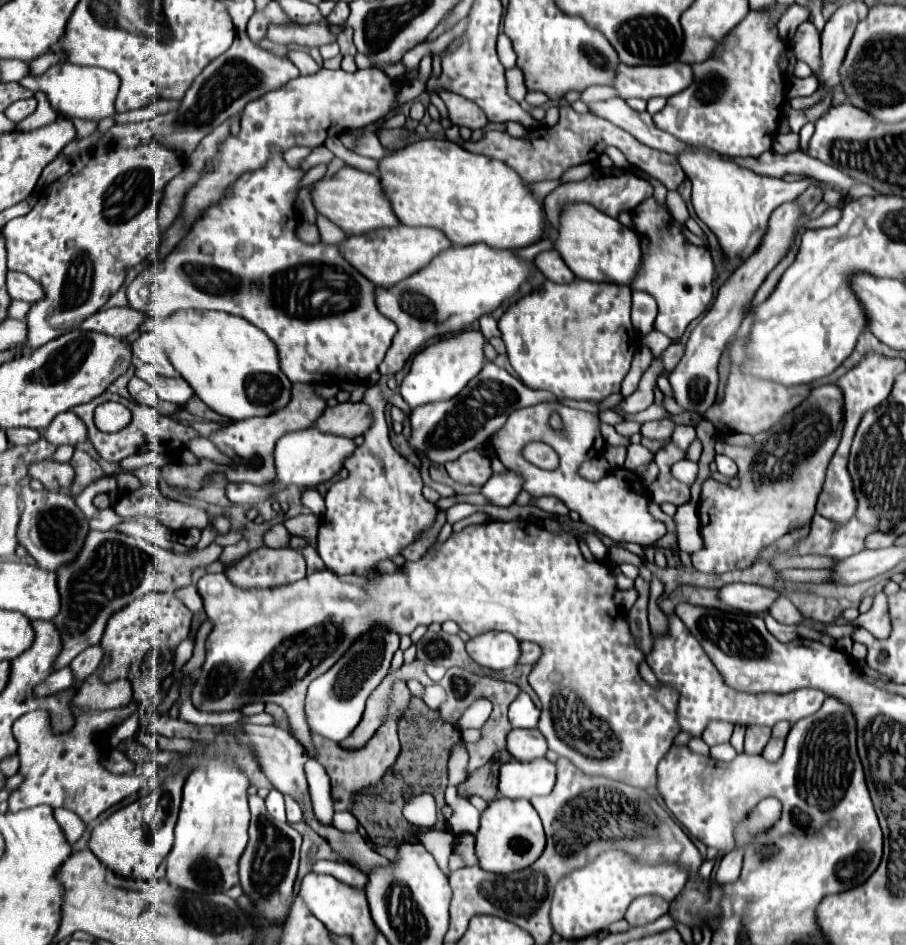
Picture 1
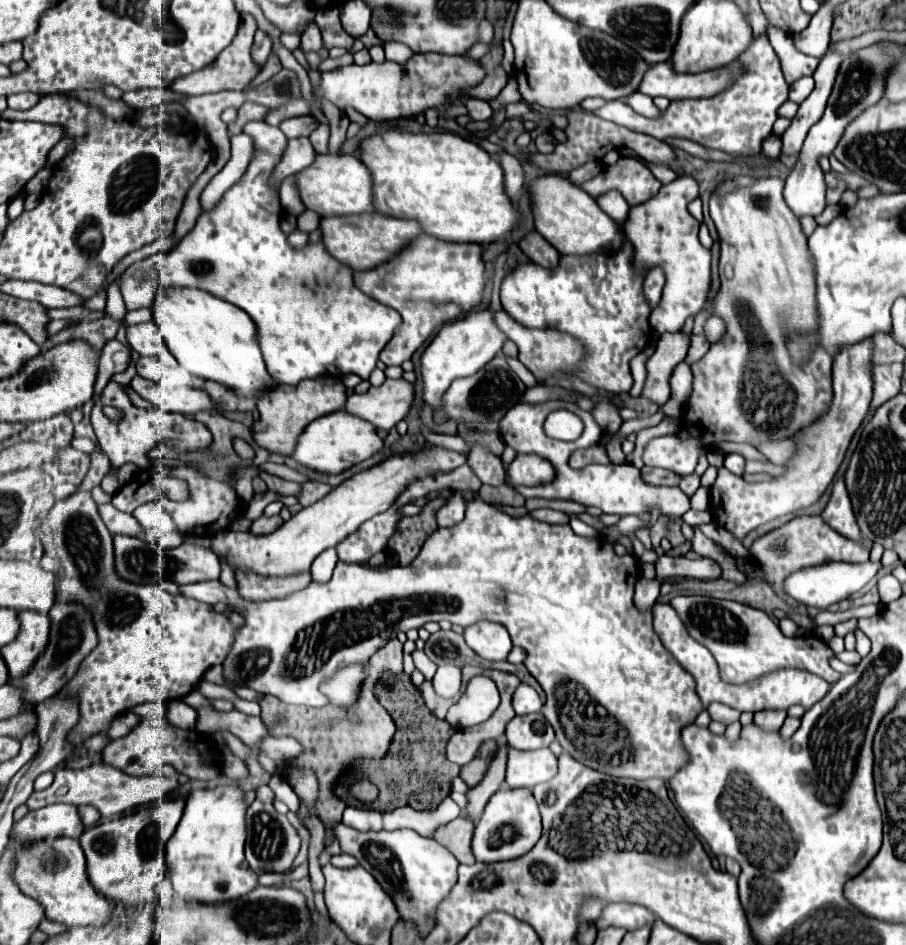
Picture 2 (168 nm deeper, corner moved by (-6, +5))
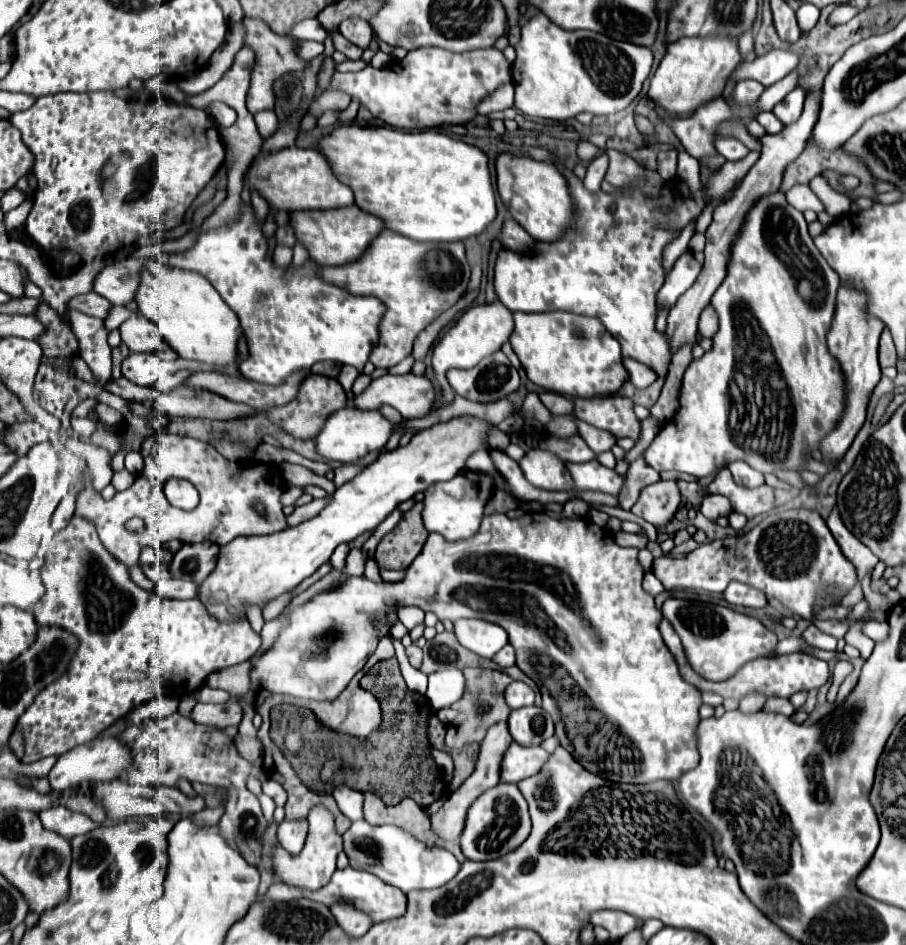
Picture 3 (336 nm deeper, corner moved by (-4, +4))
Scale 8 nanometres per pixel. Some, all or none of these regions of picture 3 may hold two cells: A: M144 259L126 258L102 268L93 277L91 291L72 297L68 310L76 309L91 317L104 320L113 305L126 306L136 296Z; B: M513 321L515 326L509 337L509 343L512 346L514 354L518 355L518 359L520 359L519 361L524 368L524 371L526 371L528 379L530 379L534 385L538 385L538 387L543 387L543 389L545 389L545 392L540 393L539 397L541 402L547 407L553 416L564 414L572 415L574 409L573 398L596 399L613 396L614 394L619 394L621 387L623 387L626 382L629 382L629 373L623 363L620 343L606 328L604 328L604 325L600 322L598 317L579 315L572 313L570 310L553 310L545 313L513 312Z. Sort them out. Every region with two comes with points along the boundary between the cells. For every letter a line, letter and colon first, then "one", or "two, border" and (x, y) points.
A: two, border (91, 290), (107, 298), (113, 304)
B: two, border (545, 391), (550, 390), (569, 396), (572, 399)

